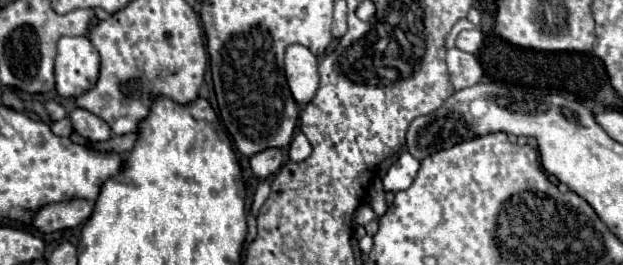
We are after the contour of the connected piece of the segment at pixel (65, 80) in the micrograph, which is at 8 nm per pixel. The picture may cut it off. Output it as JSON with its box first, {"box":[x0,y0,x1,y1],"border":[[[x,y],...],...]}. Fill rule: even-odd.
{"box":[55,36,99,98],"border":[[[63,36],[57,42],[55,86],[65,98],[81,96],[99,78],[99,52],[87,36]]]}

